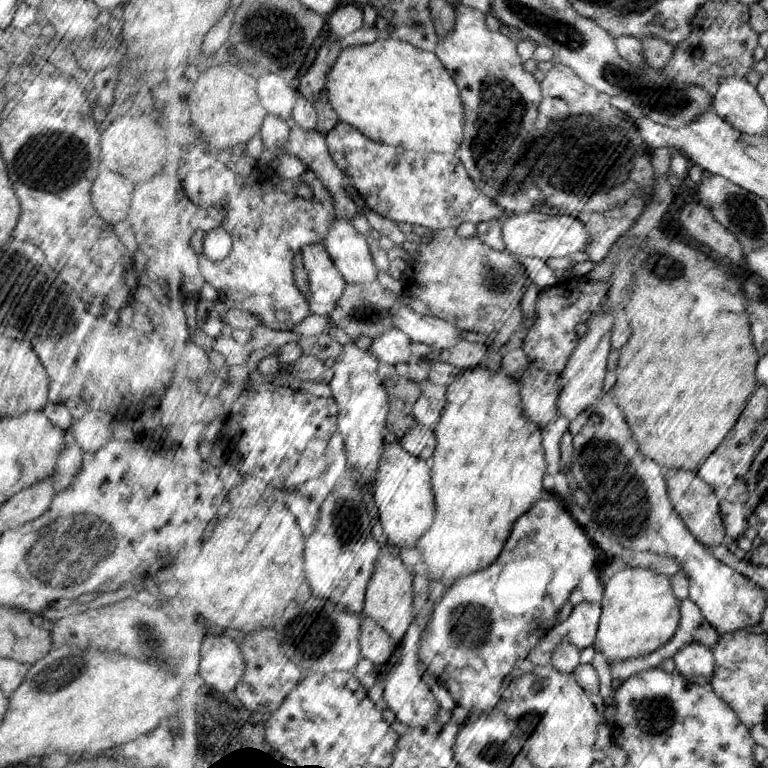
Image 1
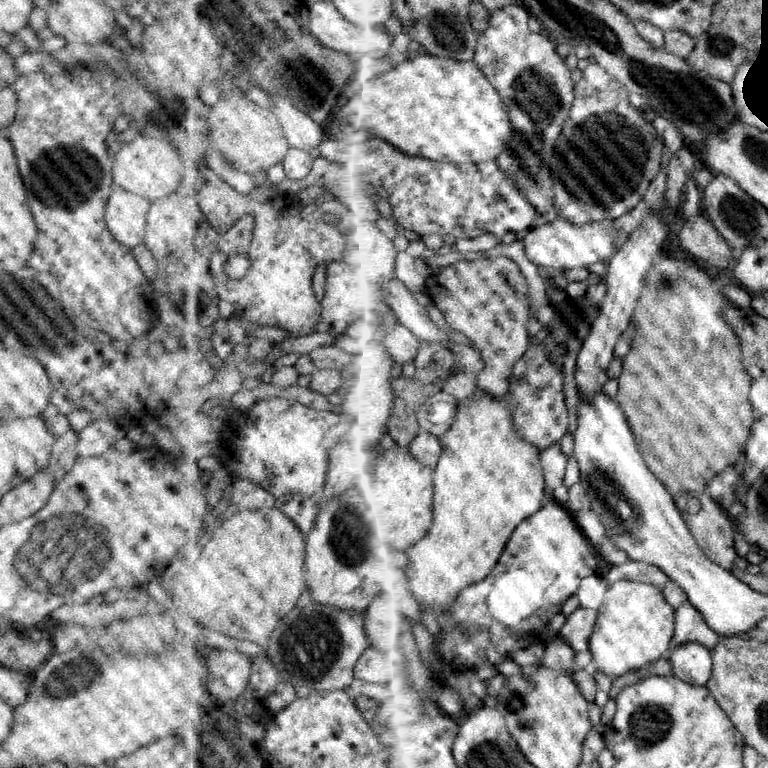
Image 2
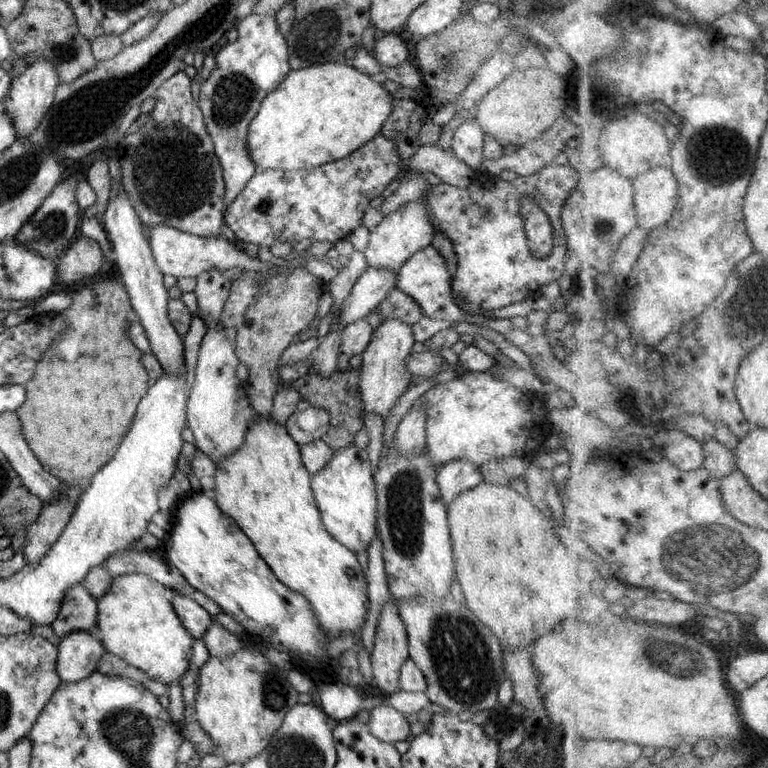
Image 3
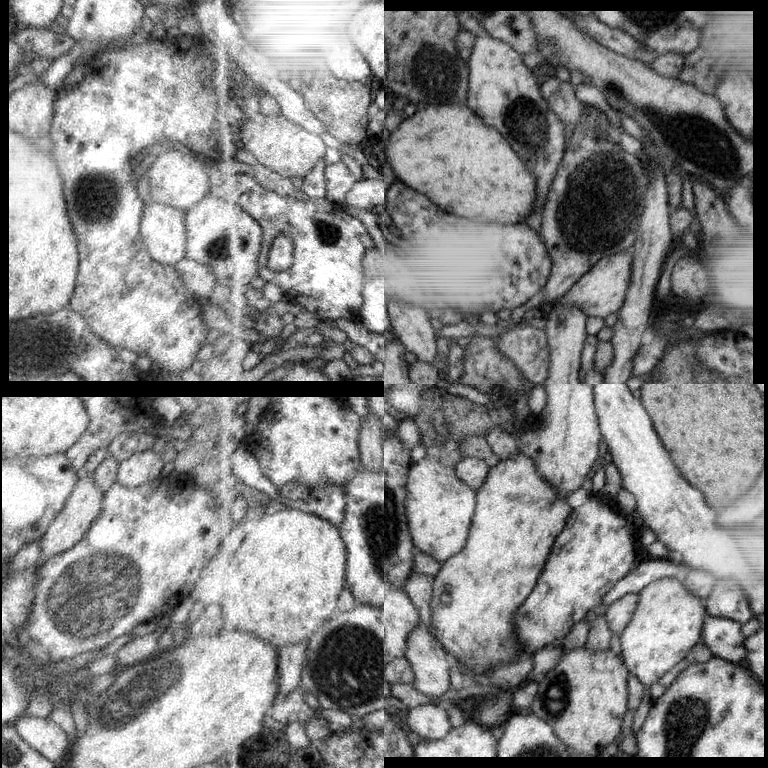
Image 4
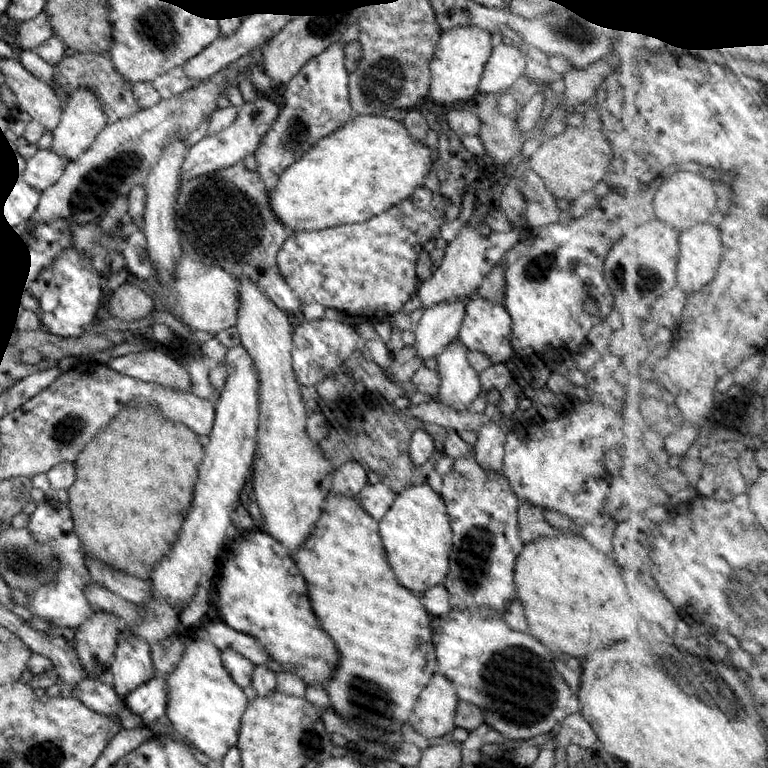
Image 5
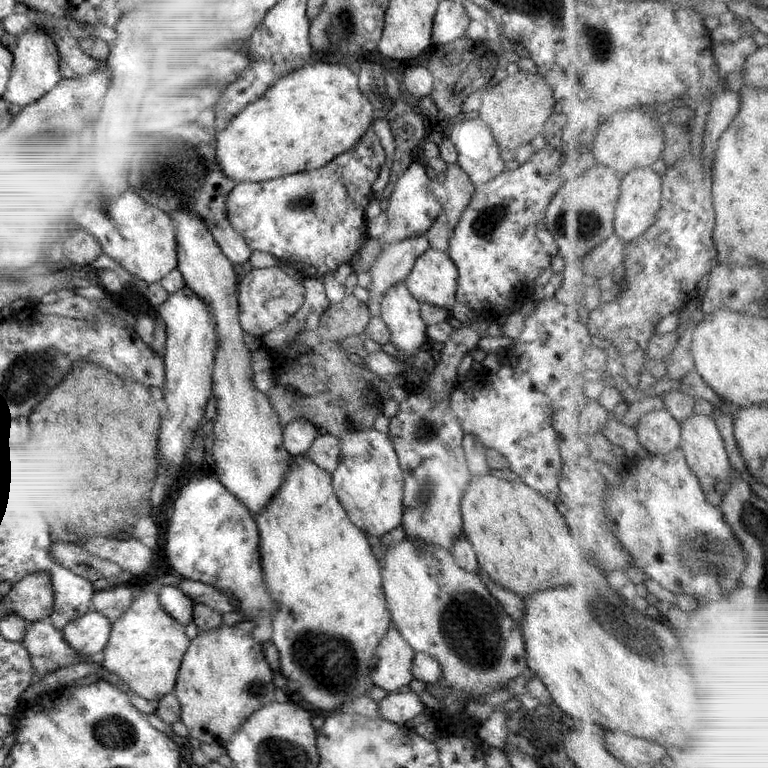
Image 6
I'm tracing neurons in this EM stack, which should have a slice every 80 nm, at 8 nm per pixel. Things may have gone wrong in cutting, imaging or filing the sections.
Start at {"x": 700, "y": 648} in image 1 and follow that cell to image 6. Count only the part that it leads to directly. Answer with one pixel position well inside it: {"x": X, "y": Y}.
{"x": 85, "y": 634}

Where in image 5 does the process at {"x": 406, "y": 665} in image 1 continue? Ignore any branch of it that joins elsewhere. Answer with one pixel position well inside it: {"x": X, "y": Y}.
{"x": 443, "y": 758}

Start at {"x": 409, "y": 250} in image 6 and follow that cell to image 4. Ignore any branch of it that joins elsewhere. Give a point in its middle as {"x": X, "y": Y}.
{"x": 415, "y": 330}

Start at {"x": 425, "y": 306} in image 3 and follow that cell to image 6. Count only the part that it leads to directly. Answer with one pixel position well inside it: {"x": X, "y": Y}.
{"x": 432, "y": 280}

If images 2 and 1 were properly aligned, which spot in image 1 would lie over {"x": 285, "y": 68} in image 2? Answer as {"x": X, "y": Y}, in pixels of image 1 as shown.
{"x": 260, "y": 27}

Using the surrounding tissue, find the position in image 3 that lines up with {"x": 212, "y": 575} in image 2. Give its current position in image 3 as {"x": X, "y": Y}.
{"x": 549, "y": 575}

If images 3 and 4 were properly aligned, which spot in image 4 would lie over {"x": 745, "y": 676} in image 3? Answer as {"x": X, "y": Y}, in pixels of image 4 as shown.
{"x": 43, "y": 741}

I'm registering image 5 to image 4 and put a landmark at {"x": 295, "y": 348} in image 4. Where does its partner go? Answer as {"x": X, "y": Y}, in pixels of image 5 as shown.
{"x": 575, "y": 401}

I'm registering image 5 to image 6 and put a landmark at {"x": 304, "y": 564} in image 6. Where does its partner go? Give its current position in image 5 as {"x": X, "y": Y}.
{"x": 349, "y": 613}

